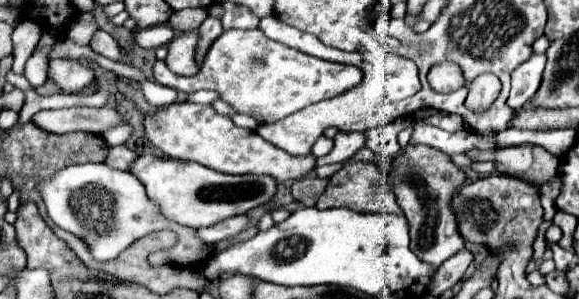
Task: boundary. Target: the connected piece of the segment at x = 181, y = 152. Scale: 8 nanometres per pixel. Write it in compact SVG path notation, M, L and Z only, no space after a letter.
M170 104L158 108L154 114L144 116L144 132L154 148L162 150L170 158L194 160L206 168L212 168L222 174L262 174L272 176L276 182L298 180L314 170L316 158L312 154L292 156L274 144L266 142L262 136L252 130L238 128L228 116L218 114L212 106L202 104Z

